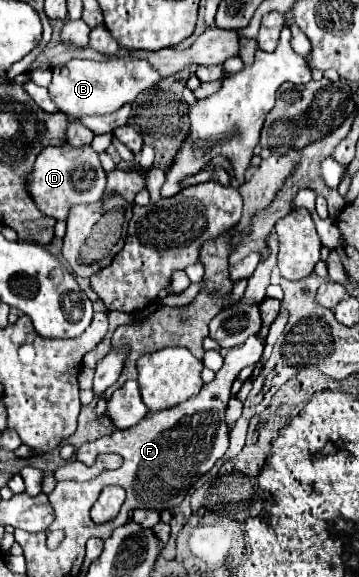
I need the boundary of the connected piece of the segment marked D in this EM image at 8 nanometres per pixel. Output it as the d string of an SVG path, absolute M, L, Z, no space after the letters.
M70 144L44 148L42 154L38 154L36 158L36 166L28 182L28 190L32 192L38 210L56 220L66 220L68 210L74 204L96 202L104 194L104 188L106 188L106 172L102 170L98 154L92 150L92 146L74 148Z

